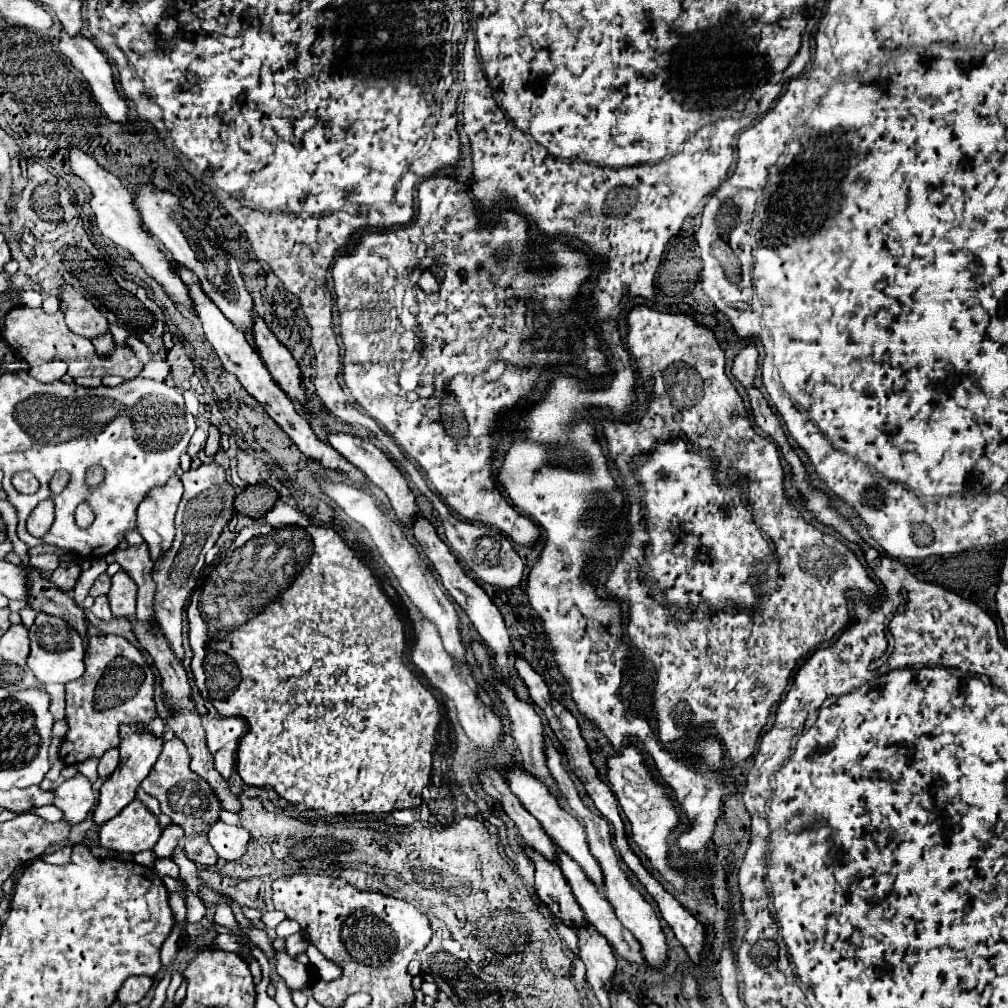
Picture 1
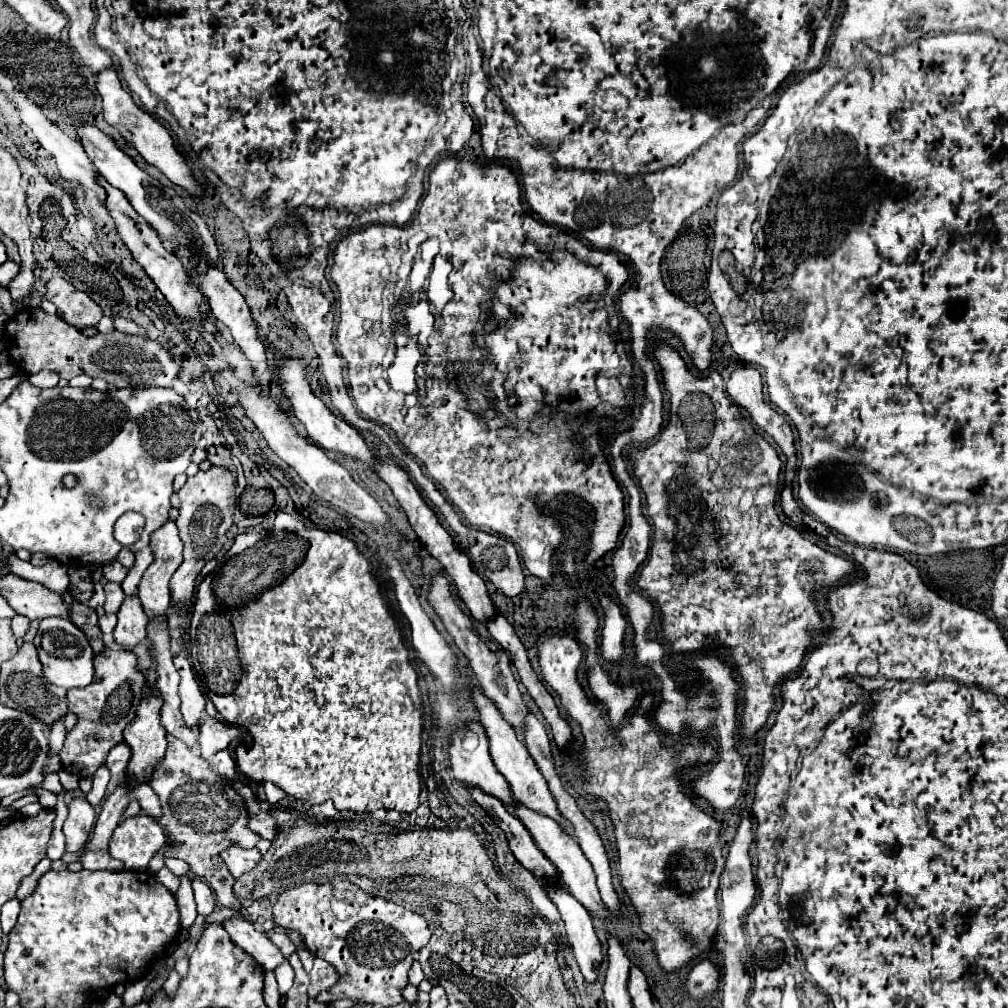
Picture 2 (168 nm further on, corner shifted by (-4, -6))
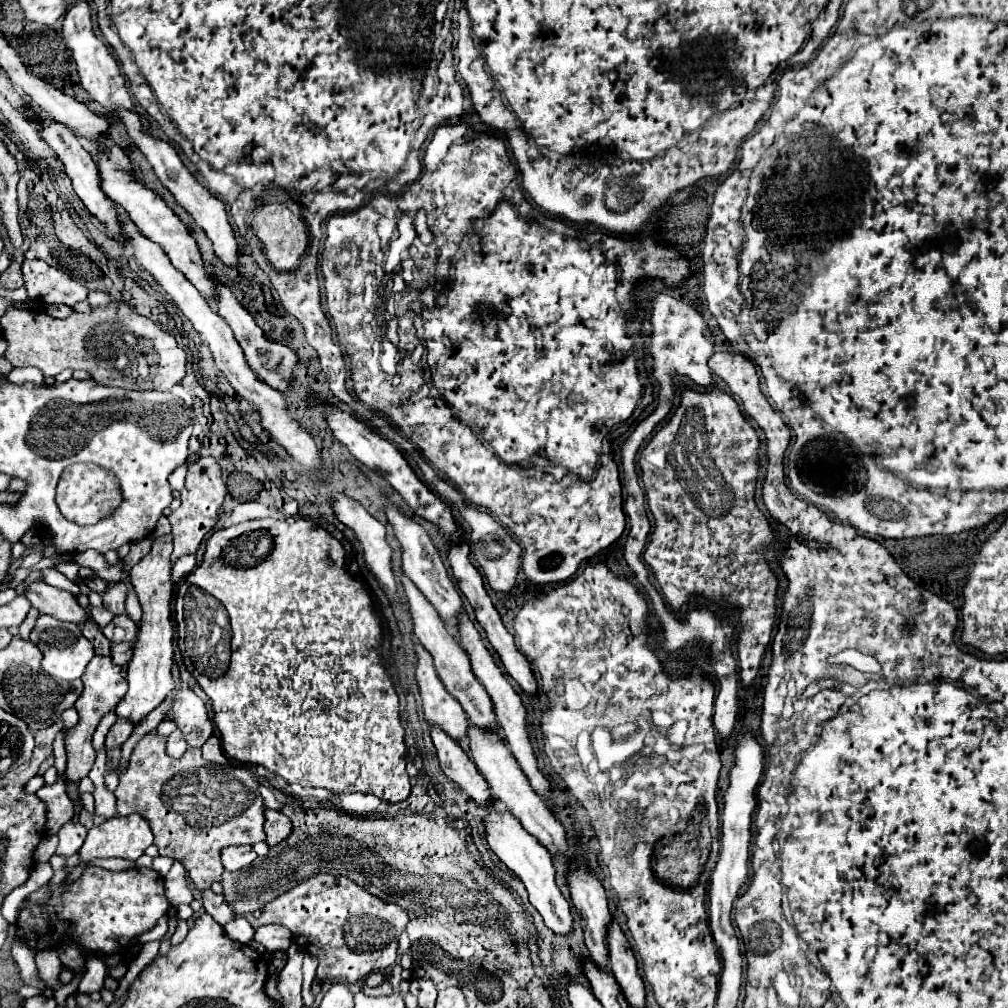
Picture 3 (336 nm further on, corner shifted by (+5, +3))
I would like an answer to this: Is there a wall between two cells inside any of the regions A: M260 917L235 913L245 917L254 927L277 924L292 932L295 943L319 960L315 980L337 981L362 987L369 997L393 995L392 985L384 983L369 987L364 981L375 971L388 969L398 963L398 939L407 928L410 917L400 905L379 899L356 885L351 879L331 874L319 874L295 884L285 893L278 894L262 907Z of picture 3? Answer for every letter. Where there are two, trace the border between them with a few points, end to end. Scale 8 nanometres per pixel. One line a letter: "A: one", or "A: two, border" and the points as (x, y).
A: one

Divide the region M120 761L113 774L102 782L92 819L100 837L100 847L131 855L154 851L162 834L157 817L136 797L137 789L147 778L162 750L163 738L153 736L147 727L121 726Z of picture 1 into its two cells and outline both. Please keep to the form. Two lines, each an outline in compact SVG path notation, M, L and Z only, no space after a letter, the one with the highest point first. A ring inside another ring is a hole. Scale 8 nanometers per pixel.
M129 725L121 726L120 738L121 745L118 746L120 752L119 764L113 774L102 782L103 786L100 787L99 796L92 811L92 819L97 828L117 816L127 804L135 799L137 789L152 770L164 742L163 738L153 736L147 727L138 728Z
M137 797L97 828L100 847L131 855L154 851L162 834L157 817Z

